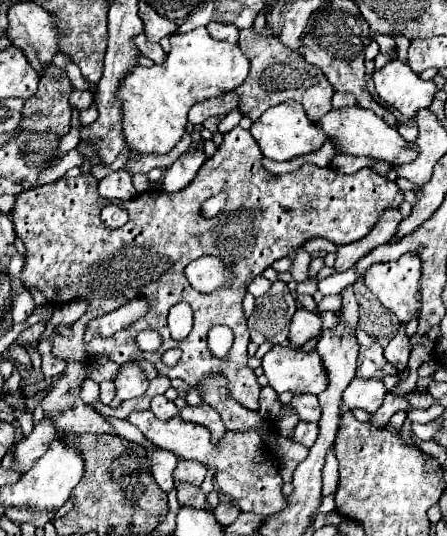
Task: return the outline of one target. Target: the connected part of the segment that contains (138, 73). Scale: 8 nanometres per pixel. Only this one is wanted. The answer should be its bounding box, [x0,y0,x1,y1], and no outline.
[119,27,249,155]

